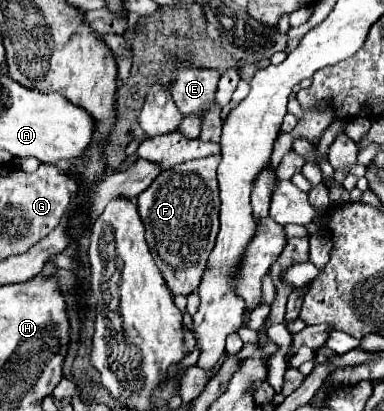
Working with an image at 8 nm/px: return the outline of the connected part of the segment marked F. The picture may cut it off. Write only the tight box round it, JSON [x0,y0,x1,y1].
[137,156,221,296]

